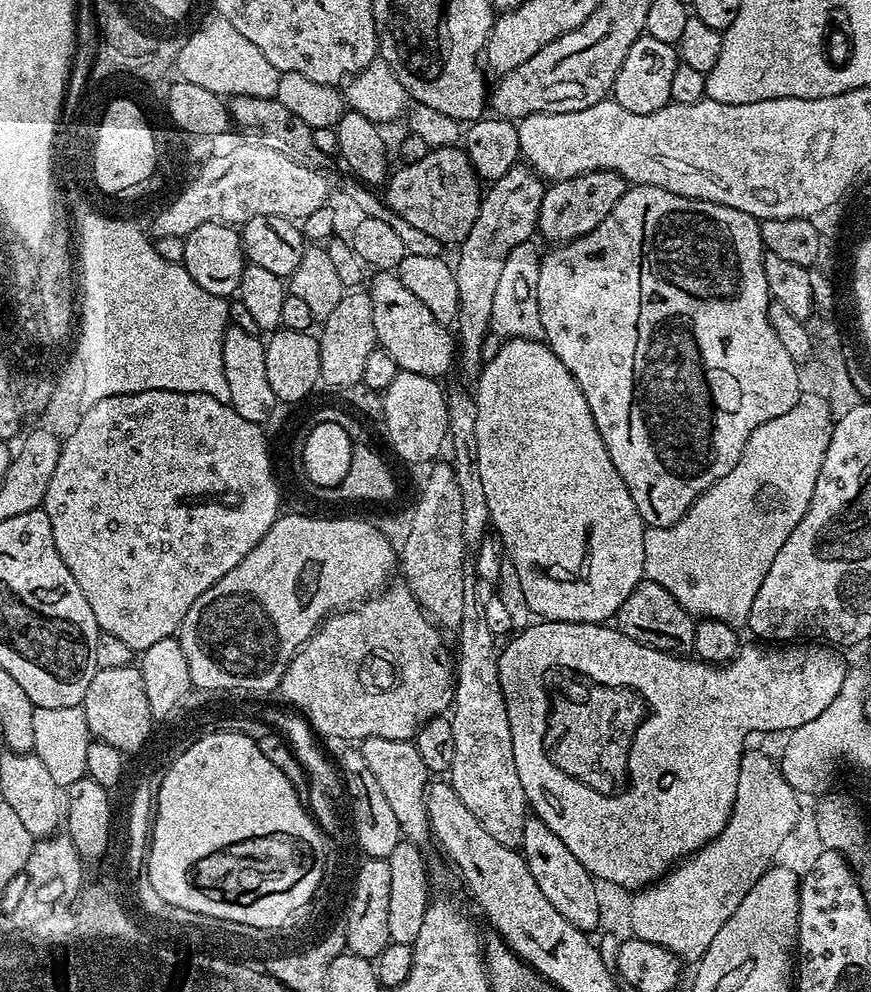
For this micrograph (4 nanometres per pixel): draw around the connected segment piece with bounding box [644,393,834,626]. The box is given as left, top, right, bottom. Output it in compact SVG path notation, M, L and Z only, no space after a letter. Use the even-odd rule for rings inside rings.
M808 393L801 394L786 414L762 422L762 426L750 434L750 442L746 442L738 466L734 466L726 478L707 488L677 524L668 528L649 527L645 531L645 577L670 590L693 617L721 620L733 626L747 625L750 606L754 606L758 586L762 586L762 578L766 578L770 562L774 562L774 554L782 550L782 542L790 538L794 526L798 526L810 506L824 455L830 446L833 423L827 400Z

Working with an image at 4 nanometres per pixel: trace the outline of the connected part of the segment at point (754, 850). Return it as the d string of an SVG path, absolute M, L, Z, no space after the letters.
M752 788L751 794L742 793L732 807L732 817L716 838L691 856L679 861L664 873L654 884L641 888L629 906L628 920L632 923L631 935L638 940L662 946L670 950L681 961L699 961L705 950L714 942L714 934L722 930L723 924L732 917L742 898L752 889L758 877L768 871L772 864L771 852L780 841L780 832L788 828L788 807L794 803L794 792L772 792L772 788Z

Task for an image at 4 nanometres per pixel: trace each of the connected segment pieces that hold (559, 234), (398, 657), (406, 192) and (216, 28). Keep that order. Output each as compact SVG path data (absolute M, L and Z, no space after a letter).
M583 172L569 180L549 183L542 198L539 235L544 235L548 240L556 240L552 242L567 242L584 236L594 230L594 226L598 226L598 222L602 222L606 214L610 214L614 202L618 202L625 187L624 177L619 176L617 172Z
M397 582L396 585L394 584L385 587L375 598L363 601L359 610L340 610L329 616L312 633L312 637L297 651L300 653L288 660L288 668L284 671L284 676L280 680L279 695L284 695L284 700L288 703L284 704L291 706L297 713L303 716L321 737L324 735L324 738L328 740L347 740L349 742L359 742L368 736L390 738L391 740L412 740L425 722L433 720L436 716L445 715L452 707L454 656L450 651L449 645L448 648L444 645L445 633L432 623L428 613L420 607L420 603L417 602L414 594L407 586L400 582Z
M459 147L433 148L420 162L397 169L386 184L386 203L393 211L410 226L426 231L448 246L470 234L470 226L474 226L474 218L478 218L482 184L464 151Z
M212 18L193 36L189 35L174 65L179 79L194 82L194 86L206 86L215 96L231 98L250 95L254 98L270 99L278 90L281 72L270 62L266 62L266 54L254 46L247 38L242 38L230 22Z

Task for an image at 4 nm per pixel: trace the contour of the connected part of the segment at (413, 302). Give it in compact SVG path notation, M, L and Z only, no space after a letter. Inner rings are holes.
M377 271L372 281L367 281L366 291L370 298L370 306L374 310L374 330L379 347L394 358L397 369L413 371L414 374L433 378L443 378L454 368L454 336L445 325L430 314L430 310L422 302L418 302L415 294L410 294L406 286L402 286L399 275L395 271Z

